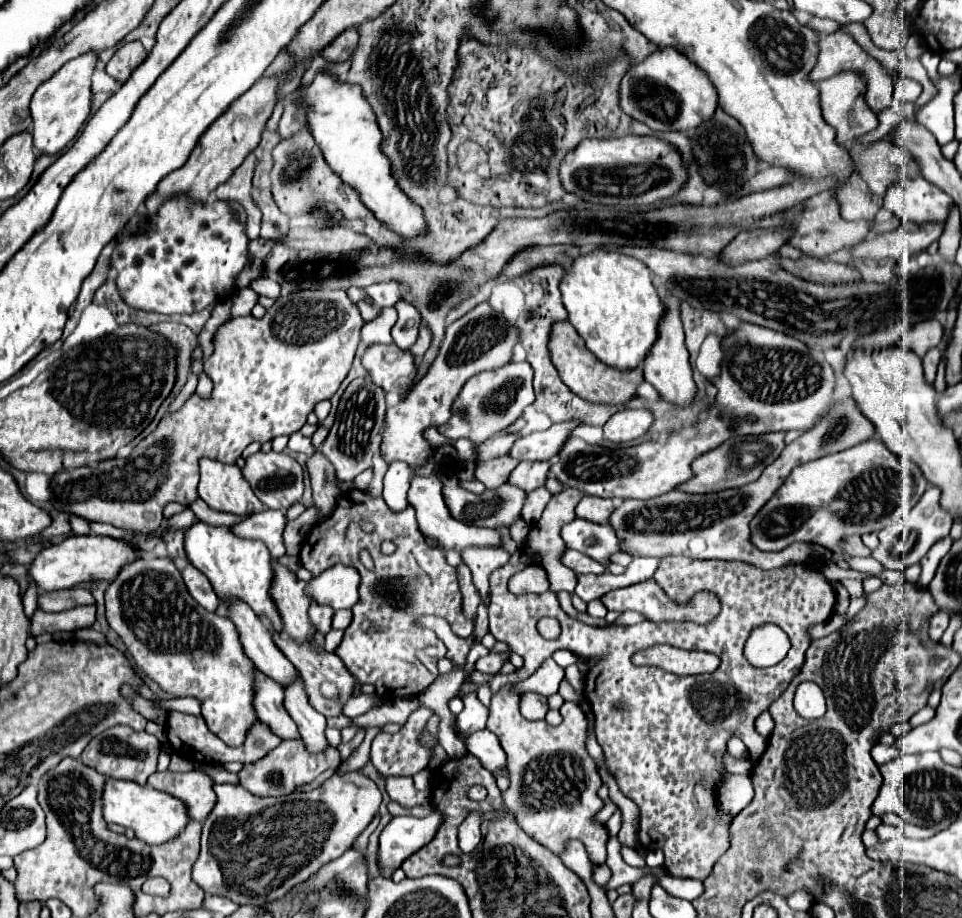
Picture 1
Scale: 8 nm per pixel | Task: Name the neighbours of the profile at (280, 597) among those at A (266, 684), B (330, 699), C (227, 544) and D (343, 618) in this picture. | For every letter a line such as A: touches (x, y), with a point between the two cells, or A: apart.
A: apart
B: touches (294, 639)
C: touches (272, 597)
D: apart

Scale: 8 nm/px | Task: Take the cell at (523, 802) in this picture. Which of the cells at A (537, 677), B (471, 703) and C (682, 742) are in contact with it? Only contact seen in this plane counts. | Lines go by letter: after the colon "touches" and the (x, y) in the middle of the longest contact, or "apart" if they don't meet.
A: touches (514, 691)
B: touches (487, 717)
C: touches (503, 685)

